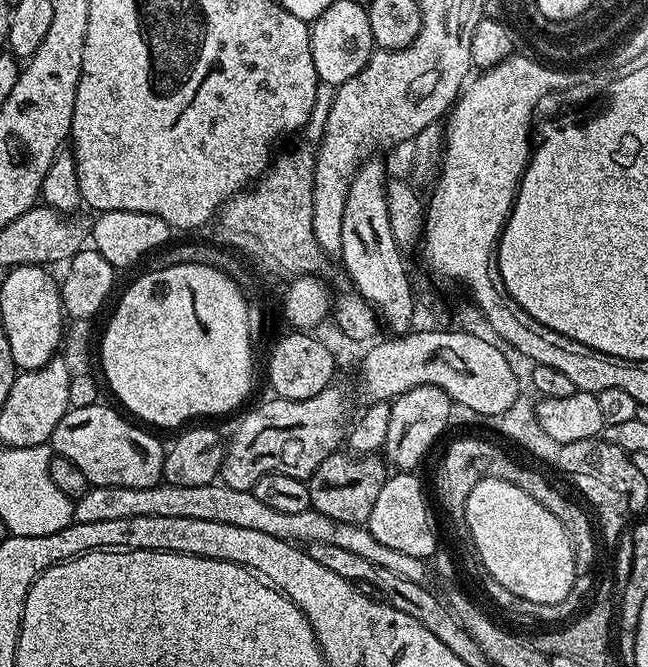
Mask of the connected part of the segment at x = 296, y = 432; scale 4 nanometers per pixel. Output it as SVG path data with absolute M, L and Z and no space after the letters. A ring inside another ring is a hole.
M329 386L326 390L322 390L322 394L314 394L314 398L306 398L305 400L282 400L279 398L271 398L265 404L257 406L253 412L248 412L240 420L240 425L232 432L232 441L228 440L224 449L224 461L221 464L219 479L226 485L234 490L250 490L258 482L258 478L262 478L267 472L275 472L281 467L280 459L284 456L284 447L293 440L296 443L296 468L294 467L294 474L298 479L307 481L309 476L314 474L314 470L322 462L326 462L326 458L330 458L335 452L341 451L342 445L346 440L346 433L350 428L350 416L348 420L348 396L342 389L336 388L337 386Z

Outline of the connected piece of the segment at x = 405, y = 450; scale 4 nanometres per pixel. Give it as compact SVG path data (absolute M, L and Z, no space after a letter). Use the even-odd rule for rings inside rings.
M418 386L406 390L406 394L395 397L391 401L390 426L386 429L386 442L382 456L393 469L411 472L419 469L424 455L436 444L436 439L444 432L448 419L452 416L454 405L451 398L440 388L434 386Z

